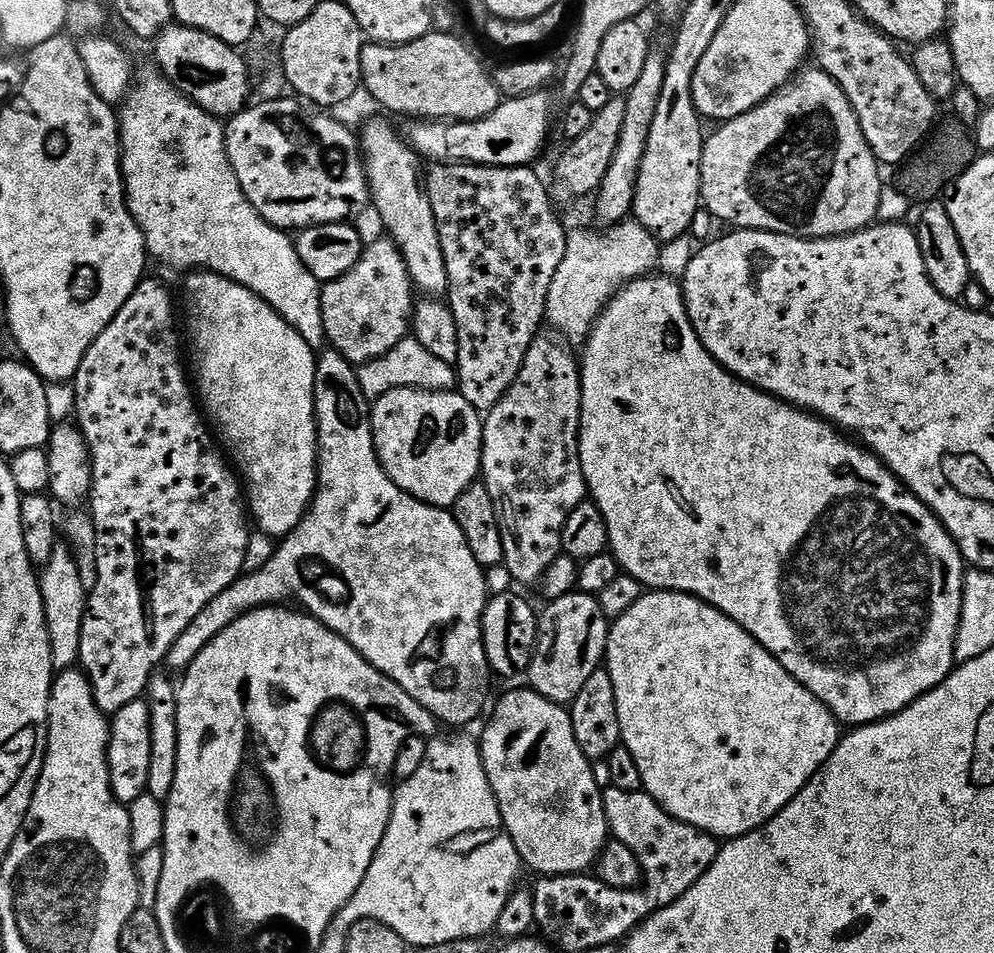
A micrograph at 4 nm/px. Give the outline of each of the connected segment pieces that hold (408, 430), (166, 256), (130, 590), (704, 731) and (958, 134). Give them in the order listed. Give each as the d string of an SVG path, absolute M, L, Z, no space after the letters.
M395 388L382 394L371 410L376 457L403 492L409 492L424 504L448 510L471 486L472 479L481 475L484 421L459 391Z
M151 67L135 73L135 83L118 116L120 144L128 144L128 174L124 177L124 191L132 217L138 226L144 224L142 234L148 232L144 241L152 240L149 257L172 268L216 272L246 286L262 297L295 332L303 333L304 324L323 325L321 281L306 270L302 258L296 253L293 237L288 237L289 233L284 228L275 228L262 219L240 189L232 165L233 157L228 155L224 145L225 125L178 91L159 67Z
M151 278L141 280L134 294L130 294L130 298L122 306L122 310L118 310L118 314L106 326L106 330L98 334L90 350L86 350L82 366L78 366L74 391L76 393L74 416L80 431L84 433L85 442L88 443L88 451L92 454L90 515L96 527L96 587L91 589L88 606L84 610L82 646L78 664L92 684L98 706L104 713L114 714L122 710L122 706L141 699L147 693L150 678L165 663L170 646L174 646L178 634L182 634L182 630L186 630L186 626L190 626L190 622L194 622L194 618L198 618L198 614L202 614L204 607L214 598L218 598L222 590L226 590L235 580L240 579L245 571L244 559L248 556L250 516L246 511L241 481L235 471L232 473L228 469L229 461L227 459L224 461L220 457L220 452L216 449L217 441L194 395L189 373L187 376L183 366L180 365L180 336L176 333L176 308L172 305L171 294L158 281Z
M649 591L641 596L638 602L634 602L634 606L626 610L626 614L611 621L608 630L606 671L610 674L610 682L614 682L622 748L632 755L632 764L644 783L641 784L643 791L653 796L674 818L693 824L717 838L735 838L757 827L765 815L764 807L775 796L784 804L791 801L804 788L808 779L824 765L829 753L836 749L842 739L842 731L840 732L839 726L836 725L837 717L820 701L819 695L813 689L811 692L807 688L807 683L797 680L725 612L719 612L713 604L707 604L696 596L688 596L685 592Z
M941 107L932 110L932 120L924 128L924 136L900 156L888 164L894 172L893 187L908 196L911 201L925 201L929 192L936 192L942 186L947 187L957 176L972 164L976 157L976 144L966 123L951 111L944 112Z

